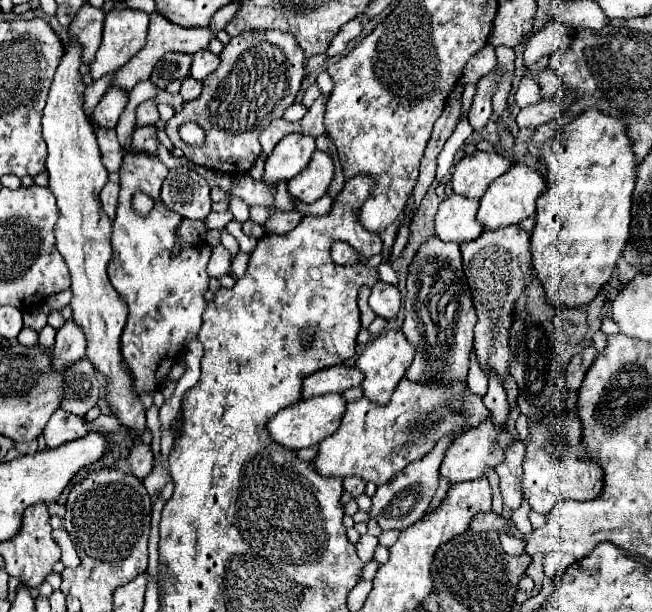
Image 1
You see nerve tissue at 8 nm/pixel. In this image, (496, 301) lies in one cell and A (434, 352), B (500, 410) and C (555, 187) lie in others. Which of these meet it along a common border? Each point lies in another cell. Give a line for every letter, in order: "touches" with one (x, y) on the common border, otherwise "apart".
A: touches (470, 295)
B: touches (495, 375)
C: touches (530, 253)

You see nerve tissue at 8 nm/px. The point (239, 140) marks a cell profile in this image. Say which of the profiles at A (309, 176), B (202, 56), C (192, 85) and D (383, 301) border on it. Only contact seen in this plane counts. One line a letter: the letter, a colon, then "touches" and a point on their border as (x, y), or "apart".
A: apart
B: touches (214, 70)
C: touches (198, 96)
D: apart

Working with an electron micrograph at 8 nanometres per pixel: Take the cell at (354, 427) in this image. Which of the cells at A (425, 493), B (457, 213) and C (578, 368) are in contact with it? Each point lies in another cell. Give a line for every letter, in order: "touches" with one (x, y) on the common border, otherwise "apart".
A: touches (417, 459)
B: apart
C: apart

